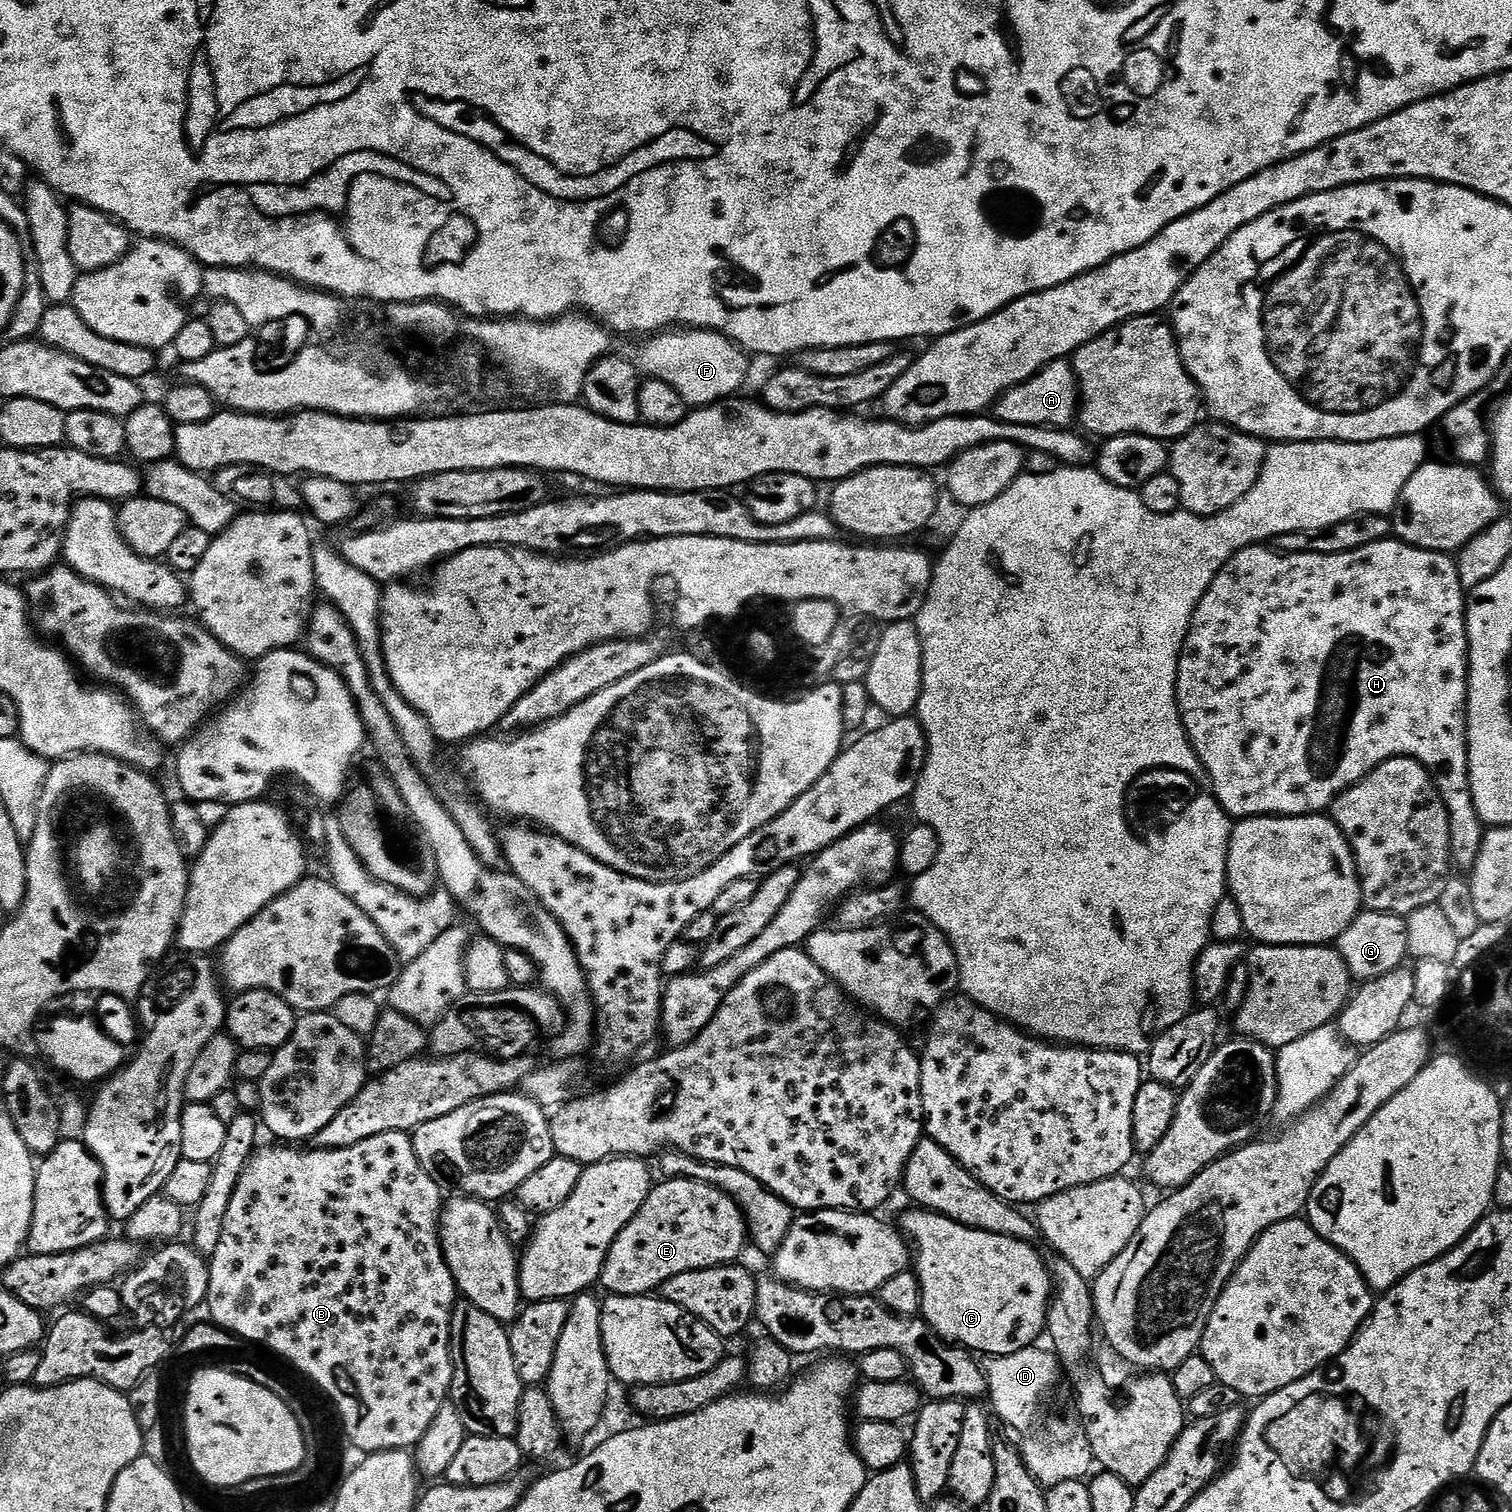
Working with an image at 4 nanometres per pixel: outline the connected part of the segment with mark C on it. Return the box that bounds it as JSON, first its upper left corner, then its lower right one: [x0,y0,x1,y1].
[902,1211,1054,1358]

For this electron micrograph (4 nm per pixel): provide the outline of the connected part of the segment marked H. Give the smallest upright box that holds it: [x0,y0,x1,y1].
[1176,538,1486,870]

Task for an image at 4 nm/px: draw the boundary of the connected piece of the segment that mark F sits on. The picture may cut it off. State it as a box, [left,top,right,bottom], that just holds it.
[634,328,749,409]

